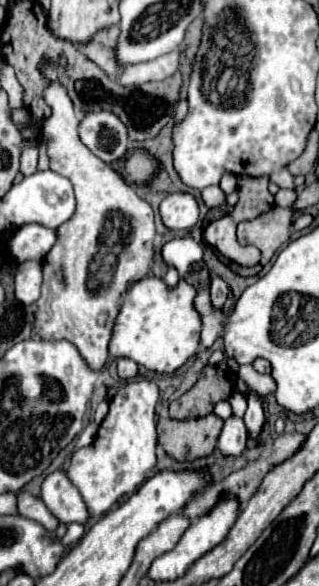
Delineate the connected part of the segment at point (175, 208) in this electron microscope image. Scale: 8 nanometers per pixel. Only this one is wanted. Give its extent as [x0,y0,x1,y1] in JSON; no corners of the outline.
[160,192,198,228]

